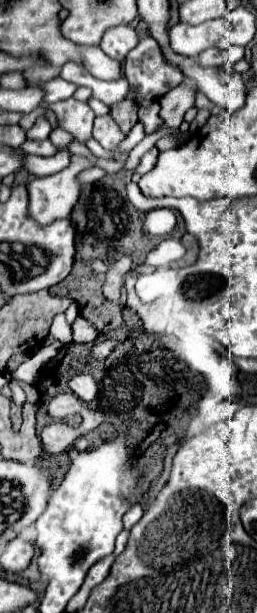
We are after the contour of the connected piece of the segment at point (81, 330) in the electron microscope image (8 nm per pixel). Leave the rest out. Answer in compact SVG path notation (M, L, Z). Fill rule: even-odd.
M77 316L73 322L73 330L75 330L75 342L89 342L89 326L91 322L85 320L83 316Z

